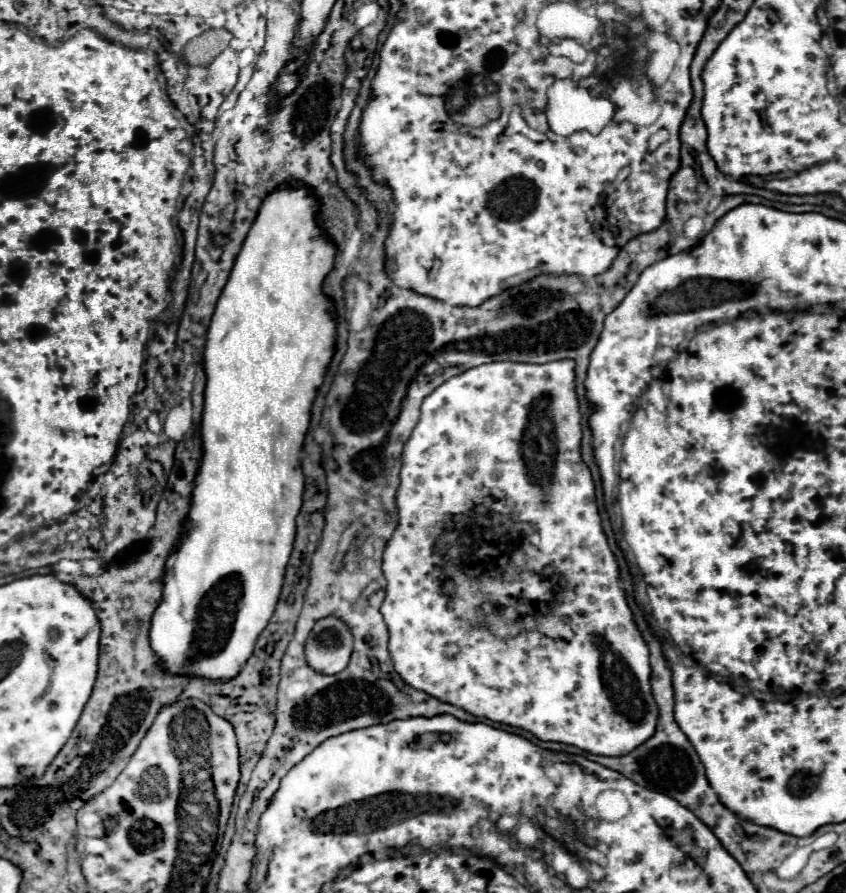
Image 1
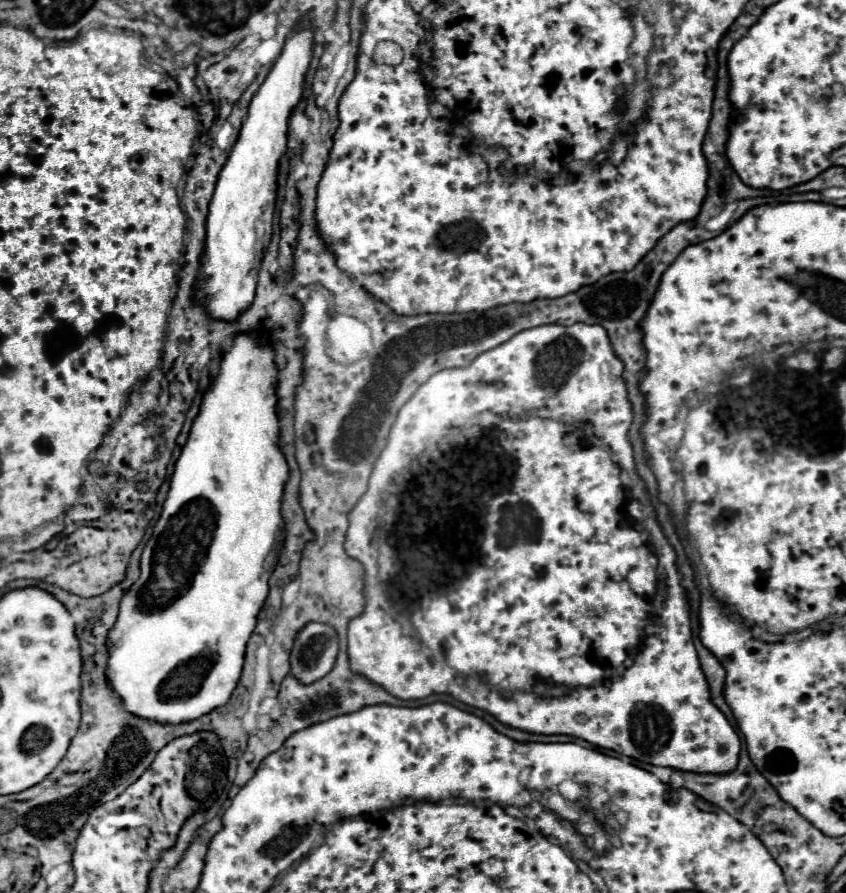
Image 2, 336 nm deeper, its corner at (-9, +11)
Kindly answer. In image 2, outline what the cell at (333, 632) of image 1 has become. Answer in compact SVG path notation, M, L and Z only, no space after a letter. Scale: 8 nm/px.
M323 622L307 624L291 650L291 674L303 684L321 680L331 672L339 650L337 630Z

